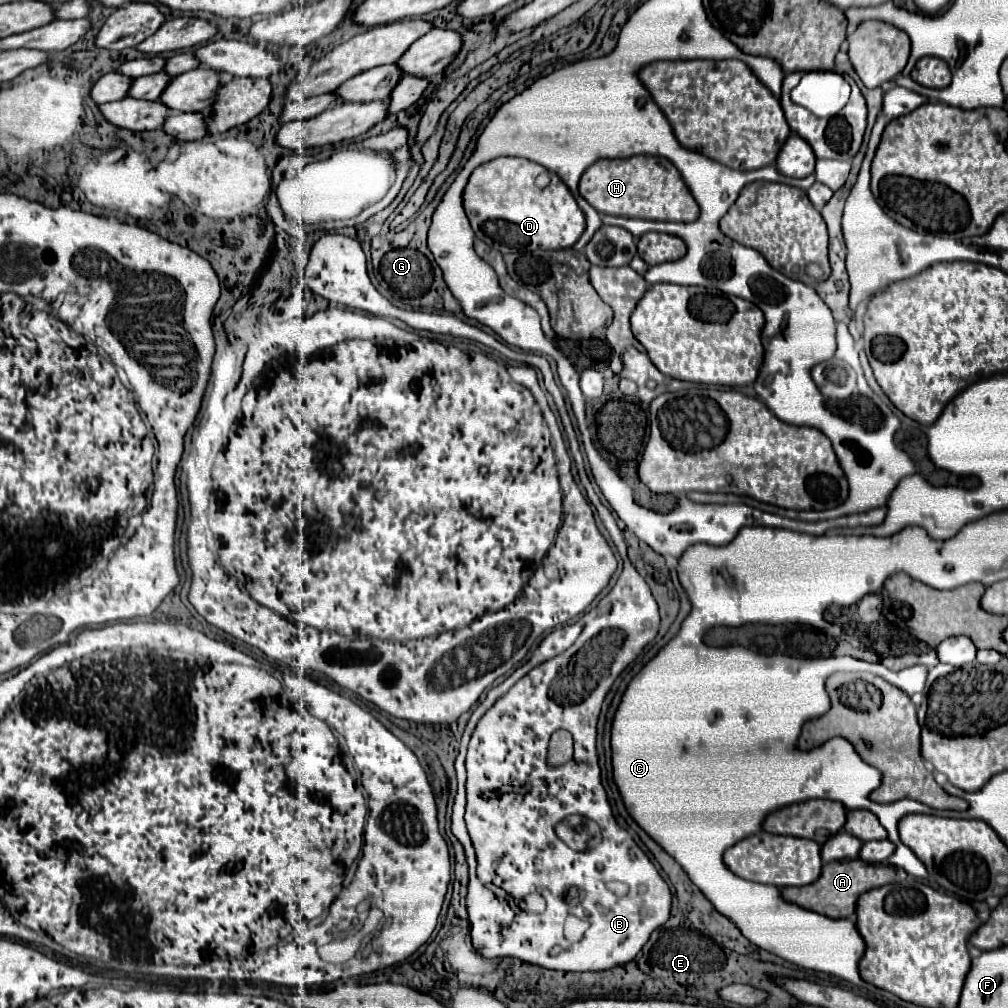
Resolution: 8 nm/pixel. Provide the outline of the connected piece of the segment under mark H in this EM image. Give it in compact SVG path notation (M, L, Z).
M657 156L597 160L581 176L579 194L601 214L663 222L693 222L699 216L699 206L685 186L679 170L667 158Z

